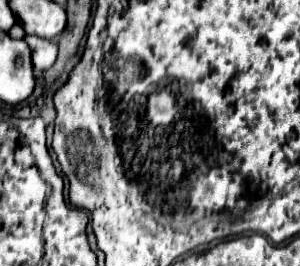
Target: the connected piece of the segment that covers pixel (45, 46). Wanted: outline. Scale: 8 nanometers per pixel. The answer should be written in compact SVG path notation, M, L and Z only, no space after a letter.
M26 35L24 41L32 47L32 63L34 63L34 71L42 73L42 71L50 69L50 67L56 63L58 45L56 45L54 41L40 39L40 37L32 37L32 35Z

